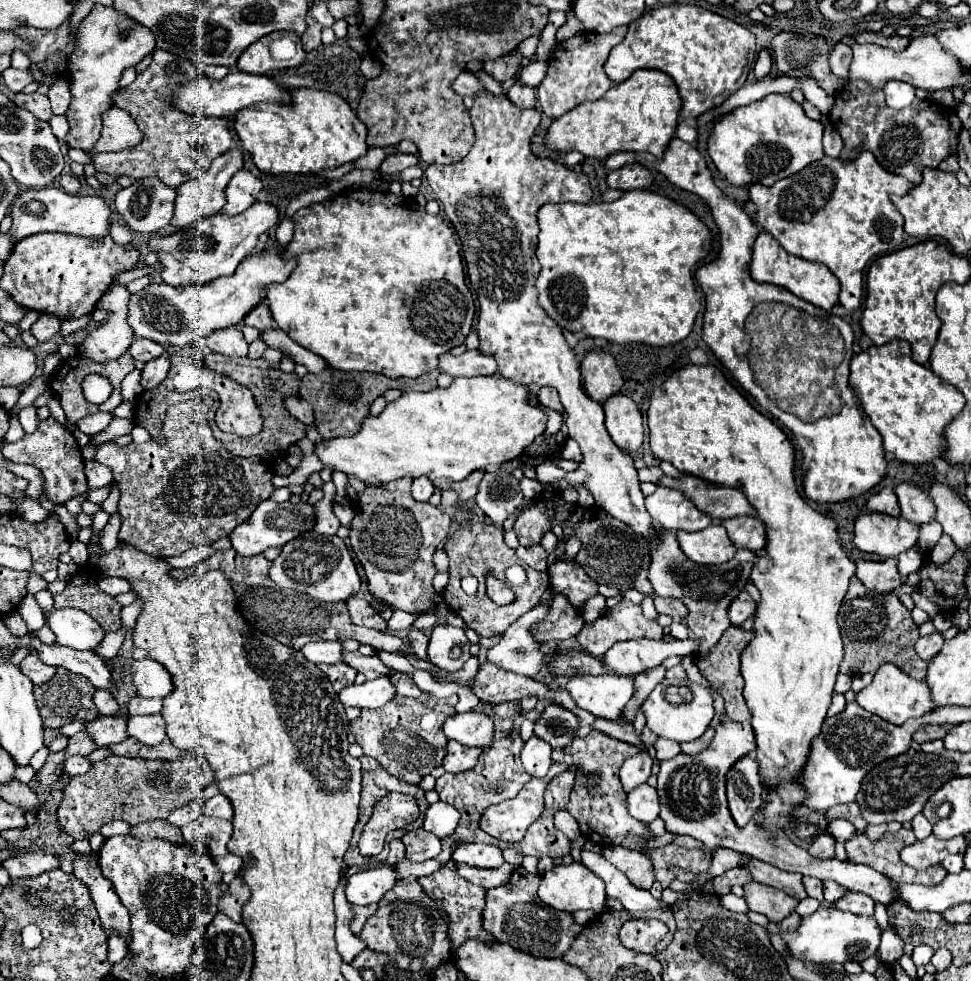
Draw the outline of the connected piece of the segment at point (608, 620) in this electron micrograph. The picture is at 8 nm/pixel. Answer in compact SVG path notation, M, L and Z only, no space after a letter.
M624 599L620 605L606 609L594 623L584 623L576 635L578 643L592 657L602 657L616 641L630 639L662 639L662 627L656 621L648 621L640 605Z

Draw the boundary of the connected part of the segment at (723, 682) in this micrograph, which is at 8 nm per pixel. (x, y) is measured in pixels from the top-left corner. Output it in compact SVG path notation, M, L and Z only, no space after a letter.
M730 627L724 631L724 635L720 637L720 641L714 645L714 649L710 649L710 653L698 653L694 655L694 663L698 665L700 673L708 679L710 687L724 697L726 701L726 715L734 721L748 721L752 715L746 707L746 701L742 697L742 689L744 689L744 681L742 681L742 675L740 675L740 669L738 669L738 661L740 661L740 653L742 649L748 645L750 637L754 633L752 631L742 631L738 627Z

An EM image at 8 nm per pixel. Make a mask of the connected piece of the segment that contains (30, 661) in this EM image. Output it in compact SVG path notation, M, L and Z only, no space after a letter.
M30 653L28 657L24 657L24 661L20 663L22 673L34 683L34 685L42 685L48 683L52 679L52 675L56 673L54 667L50 665L42 665L42 661L38 661L38 657L34 657L34 653Z

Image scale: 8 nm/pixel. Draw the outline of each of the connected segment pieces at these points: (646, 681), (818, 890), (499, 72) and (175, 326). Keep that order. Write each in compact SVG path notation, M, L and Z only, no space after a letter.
M658 667L658 669L652 669L650 673L640 673L638 677L634 677L636 691L634 691L632 701L626 705L626 713L622 717L624 721L628 721L628 723L634 721L634 715L636 715L638 707L646 701L646 697L652 693L652 689L664 679L664 673L666 673L666 669L664 667Z
M802 877L802 881L804 881L804 889L806 889L808 897L824 901L824 897L822 897L822 881L820 879L816 879L816 877Z
M512 51L508 55L494 59L494 61L484 61L482 71L490 73L496 81L506 81L506 79L514 77L520 63L522 63L522 55L518 51Z
M276 245L272 249L248 255L242 259L234 275L218 277L216 281L188 285L188 287L170 287L166 283L152 283L140 293L130 297L128 303L128 321L136 337L144 337L158 343L168 343L174 347L184 347L196 339L208 337L216 329L234 327L244 321L244 317L264 301L266 285L274 281L286 281L292 269L296 267L294 259L284 259L284 247Z

